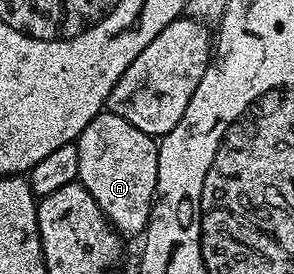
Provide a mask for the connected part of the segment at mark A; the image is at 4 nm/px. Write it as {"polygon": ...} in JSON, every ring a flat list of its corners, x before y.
{"polygon":[[102,111,87,123,75,144,79,157,76,180,99,203,105,218,122,235,144,234,157,196,158,142,139,127,131,127,127,119]]}

